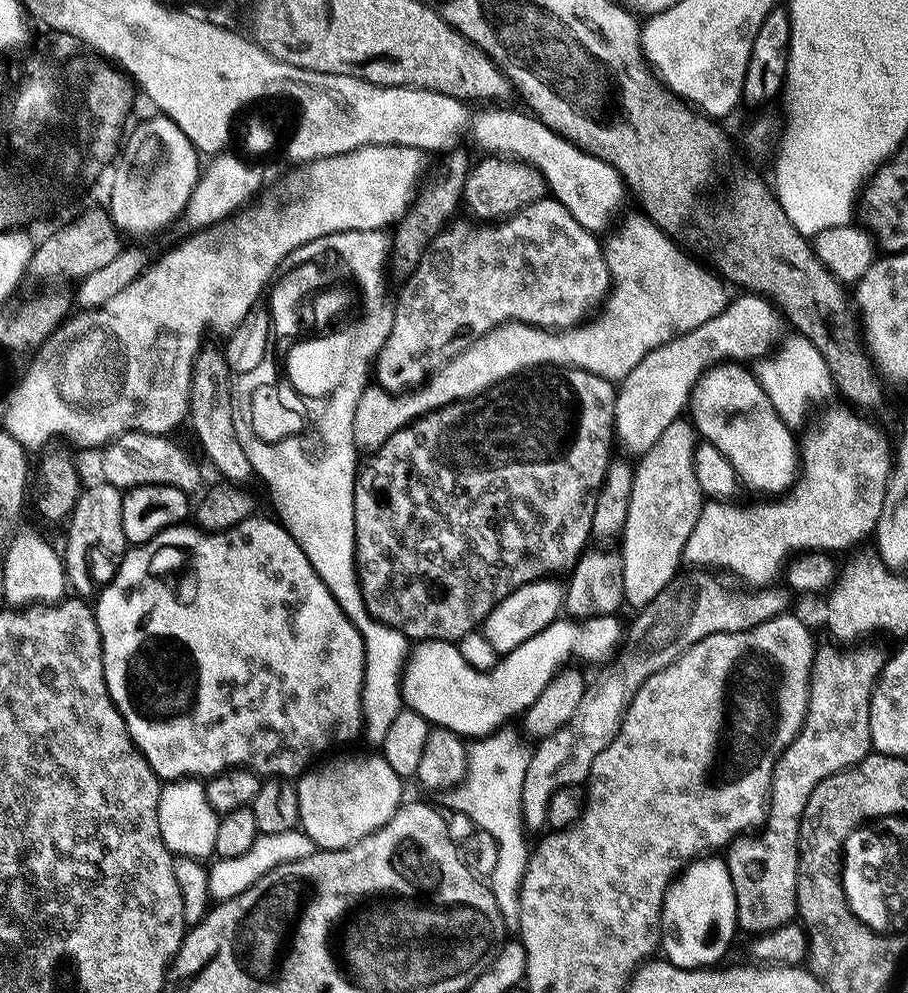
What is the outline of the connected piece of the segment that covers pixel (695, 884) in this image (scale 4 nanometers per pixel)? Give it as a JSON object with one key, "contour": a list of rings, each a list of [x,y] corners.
{"contour":[[[720,858],[694,861],[668,889],[660,934],[663,955],[676,968],[691,972],[715,969],[736,940],[740,919],[734,882],[727,863],[716,859]]]}

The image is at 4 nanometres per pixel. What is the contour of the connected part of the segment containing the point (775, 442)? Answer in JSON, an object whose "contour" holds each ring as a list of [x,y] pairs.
{"contour":[[[723,363],[719,364],[716,367],[712,367],[709,369],[707,373],[701,378],[698,382],[696,388],[692,392],[691,403],[690,403],[690,415],[692,414],[691,423],[694,425],[699,439],[703,441],[703,443],[710,444],[714,447],[717,447],[718,450],[722,452],[729,459],[730,465],[733,466],[736,471],[736,475],[739,479],[739,483],[743,485],[746,489],[753,488],[756,492],[761,492],[761,497],[764,498],[780,498],[785,494],[792,491],[796,486],[796,482],[798,477],[802,472],[802,452],[798,447],[798,440],[794,437],[793,429],[788,427],[786,422],[782,422],[782,418],[778,414],[778,410],[774,410],[774,402],[770,402],[770,398],[766,394],[766,390],[761,386],[757,373],[755,371],[747,372],[749,369],[745,367],[745,365],[739,363]]]}

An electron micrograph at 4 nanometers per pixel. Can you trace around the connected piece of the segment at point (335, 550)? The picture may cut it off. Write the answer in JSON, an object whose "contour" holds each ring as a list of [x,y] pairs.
{"contour":[[[327,428],[319,429],[312,441],[304,436],[292,436],[288,440],[278,441],[280,448],[276,448],[272,442],[264,448],[264,456],[256,452],[252,456],[252,471],[257,477],[261,476],[269,490],[272,491],[272,504],[276,507],[275,515],[288,529],[288,533],[302,546],[306,558],[310,558],[310,566],[326,582],[330,594],[342,606],[346,618],[354,622],[354,626],[362,634],[366,646],[366,674],[364,675],[364,731],[363,735],[376,746],[383,746],[386,742],[386,734],[390,731],[390,725],[394,718],[405,711],[404,689],[404,665],[408,663],[410,655],[410,640],[397,628],[391,628],[376,620],[370,614],[370,610],[364,601],[364,595],[360,589],[360,576],[356,573],[356,511],[354,510],[354,498],[356,497],[356,478],[358,475],[358,449],[354,442],[354,428],[348,428],[344,432],[348,436],[348,444],[340,444],[340,448],[332,448],[332,444],[323,444],[325,440],[336,440],[336,432],[329,432]]]}

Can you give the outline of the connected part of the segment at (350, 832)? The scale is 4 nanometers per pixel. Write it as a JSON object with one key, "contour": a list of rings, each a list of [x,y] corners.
{"contour":[[[376,754],[376,756],[348,756],[345,760],[336,760],[333,764],[324,764],[313,767],[311,770],[304,773],[298,780],[298,806],[300,807],[300,828],[308,837],[312,839],[313,845],[317,849],[326,852],[341,852],[343,848],[351,848],[352,845],[358,843],[360,840],[365,840],[367,836],[372,836],[380,828],[384,828],[396,816],[402,807],[402,801],[405,799],[404,788],[402,785],[402,778],[398,774],[394,774],[394,770],[390,770],[390,764],[384,760],[383,755]]]}

